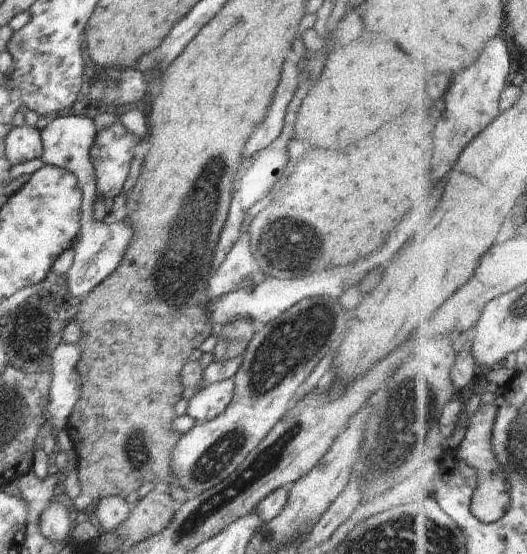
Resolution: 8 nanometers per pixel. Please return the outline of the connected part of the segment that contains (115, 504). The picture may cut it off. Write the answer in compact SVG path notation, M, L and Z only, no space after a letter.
M120 496L101 498L97 503L93 521L98 525L99 533L108 533L118 529L128 519L131 506Z

